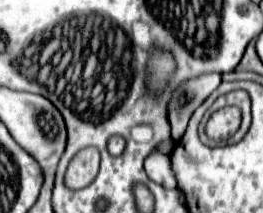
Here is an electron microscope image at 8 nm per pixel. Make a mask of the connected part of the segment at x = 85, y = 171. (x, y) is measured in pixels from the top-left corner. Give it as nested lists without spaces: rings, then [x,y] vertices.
[[[85,148],[81,150],[73,162],[67,168],[65,174],[65,184],[73,190],[85,188],[87,184],[93,182],[95,174],[98,174],[100,168],[100,154],[96,148]]]

